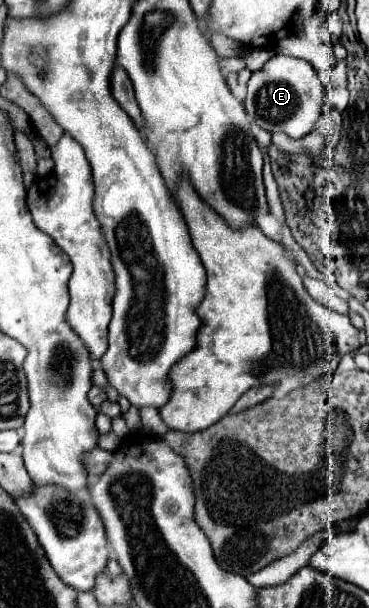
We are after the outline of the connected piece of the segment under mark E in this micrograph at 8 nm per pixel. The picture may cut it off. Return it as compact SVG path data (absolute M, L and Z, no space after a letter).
M275 55L259 71L251 75L245 109L249 115L253 115L255 123L265 131L269 133L281 131L293 139L299 139L313 131L315 123L321 119L323 103L325 91L319 73L303 59Z

